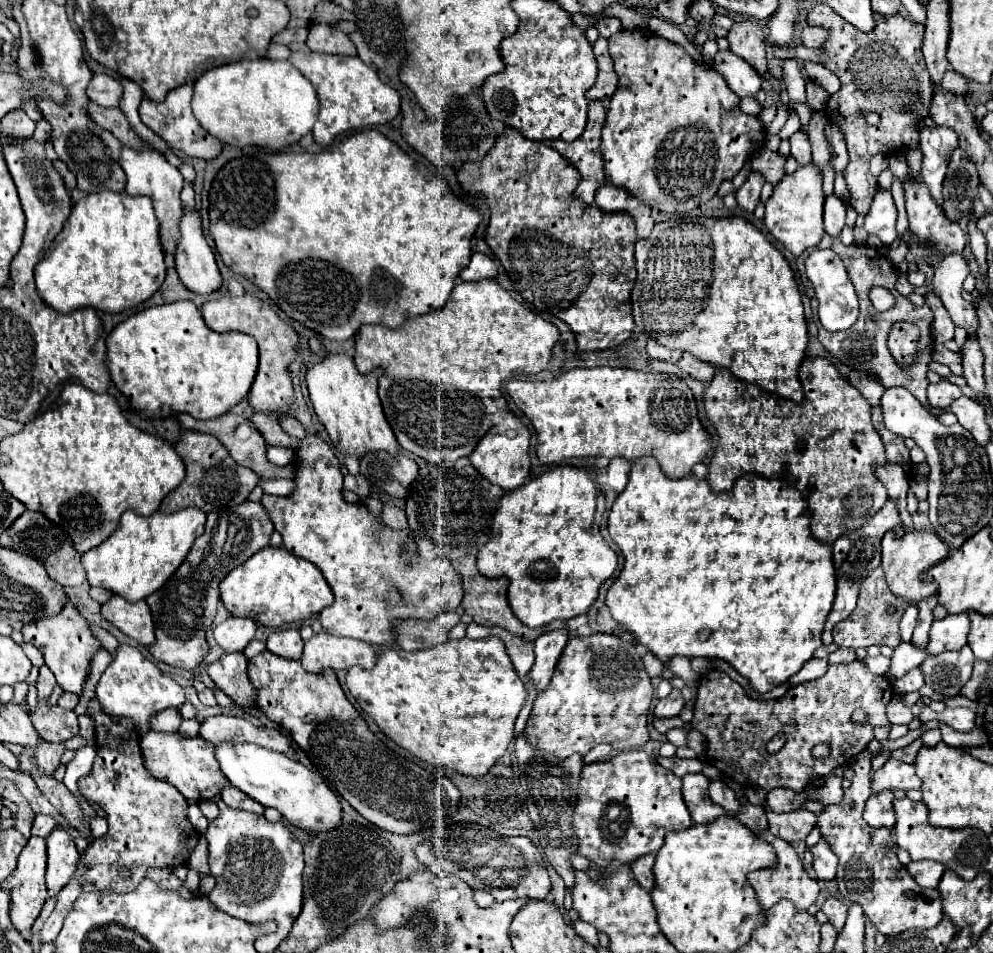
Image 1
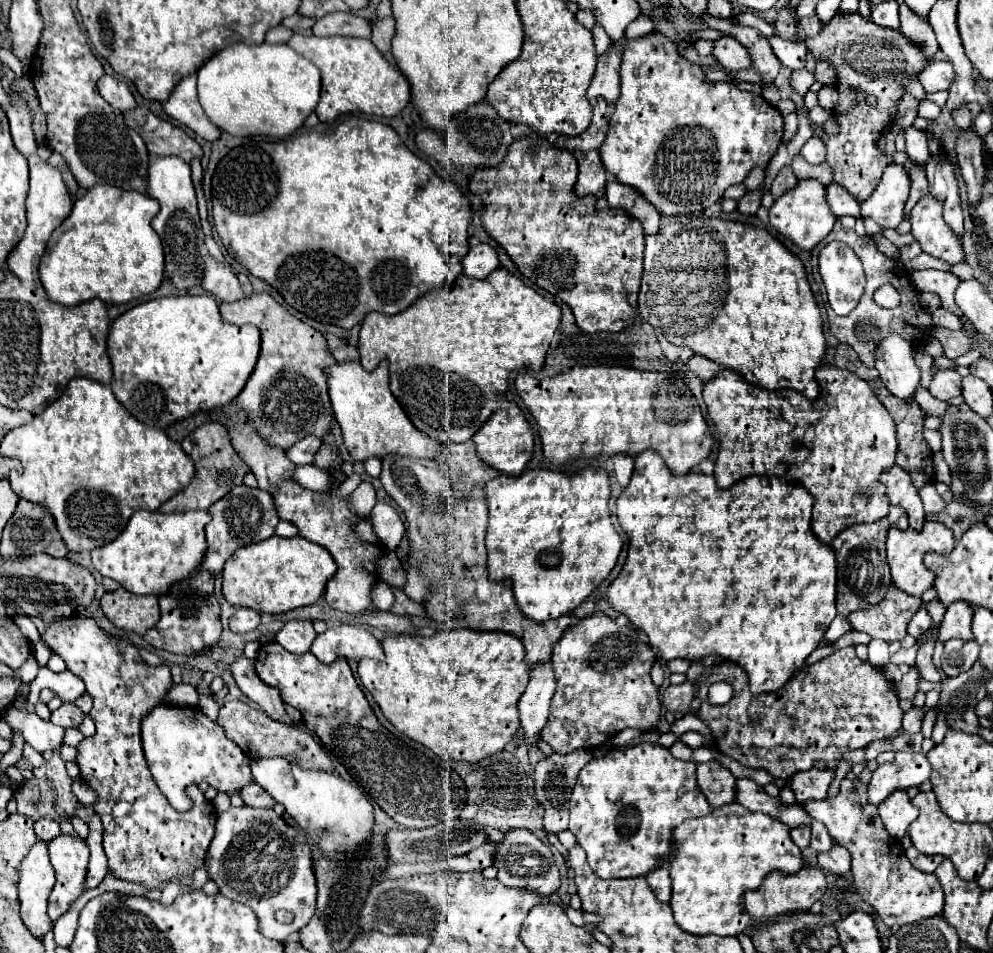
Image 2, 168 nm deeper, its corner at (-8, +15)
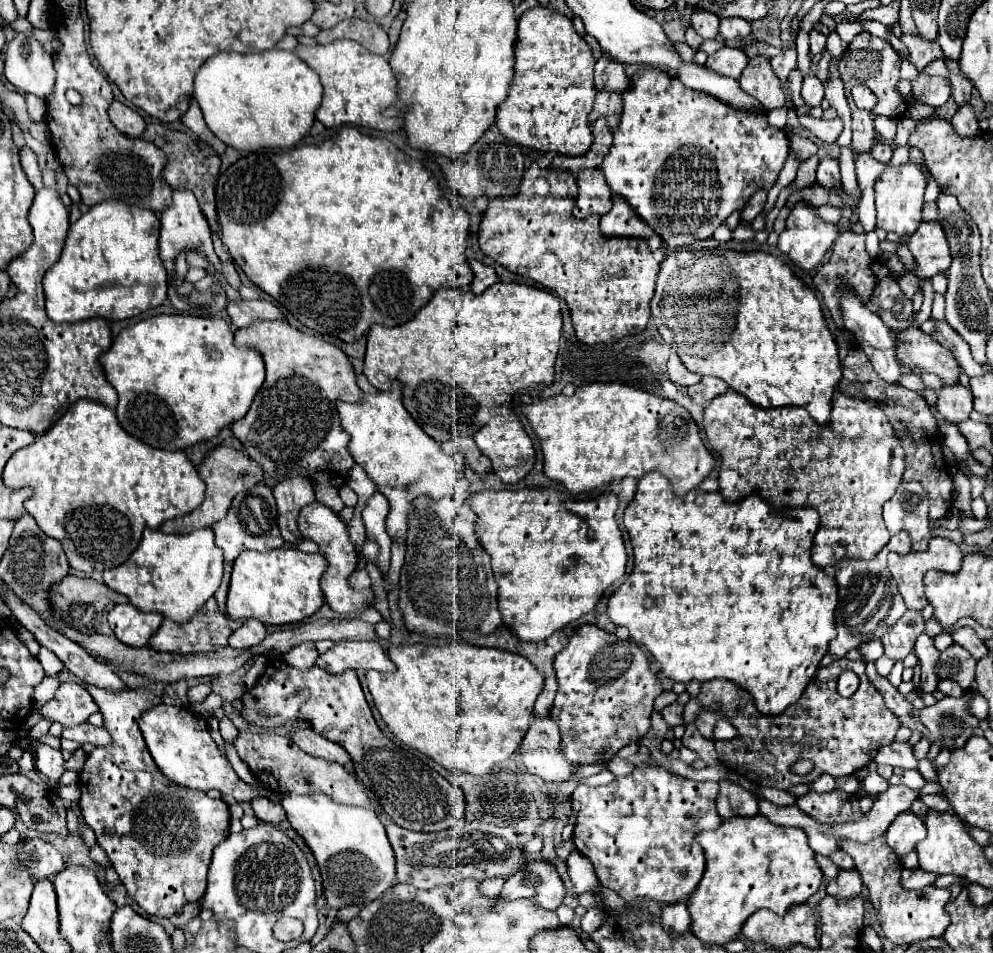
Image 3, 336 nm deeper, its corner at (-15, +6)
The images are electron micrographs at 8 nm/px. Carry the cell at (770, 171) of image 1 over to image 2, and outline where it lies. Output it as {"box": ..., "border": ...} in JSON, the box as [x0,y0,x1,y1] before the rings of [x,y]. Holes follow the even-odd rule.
{"box":[771,166,797,200],"border":[[[783,166],[783,168],[779,170],[779,174],[775,176],[773,184],[771,184],[771,194],[773,194],[773,198],[777,200],[781,194],[785,194],[789,188],[793,188],[795,182],[797,182],[797,176],[793,174],[791,166]]]}

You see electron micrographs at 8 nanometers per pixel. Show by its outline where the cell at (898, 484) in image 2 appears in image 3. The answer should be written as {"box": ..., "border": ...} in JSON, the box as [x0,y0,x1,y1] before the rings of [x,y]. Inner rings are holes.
{"box":[884,483,932,551],"border":[[[902,483],[896,491],[896,495],[884,503],[884,521],[890,535],[896,535],[900,531],[906,531],[912,541],[912,551],[924,551],[928,549],[928,541],[932,537],[930,525],[928,525],[928,493],[922,489],[920,483]]]}

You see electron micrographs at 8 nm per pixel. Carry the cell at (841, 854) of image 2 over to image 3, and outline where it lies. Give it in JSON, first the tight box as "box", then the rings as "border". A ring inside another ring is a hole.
{"box":[826,871,862,899],"border":[[[840,871],[840,875],[828,883],[826,893],[836,897],[836,899],[852,899],[858,897],[862,893],[862,879],[858,873],[854,871]]]}

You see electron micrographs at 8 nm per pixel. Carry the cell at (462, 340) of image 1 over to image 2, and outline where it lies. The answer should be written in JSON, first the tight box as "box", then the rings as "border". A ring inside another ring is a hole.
{"box":[359,268,561,476],"border":[[[497,268],[485,280],[461,274],[451,286],[425,294],[401,314],[387,316],[379,312],[369,312],[359,332],[359,354],[363,358],[363,368],[377,366],[379,360],[385,358],[389,360],[391,392],[419,432],[427,434],[439,444],[447,444],[465,442],[481,428],[473,436],[481,460],[503,474],[515,476],[523,474],[527,462],[531,460],[533,428],[523,416],[521,408],[515,402],[507,401],[507,378],[515,370],[543,368],[545,354],[559,328],[559,322],[561,308],[555,302],[545,300],[541,294],[525,286],[505,268]]]}

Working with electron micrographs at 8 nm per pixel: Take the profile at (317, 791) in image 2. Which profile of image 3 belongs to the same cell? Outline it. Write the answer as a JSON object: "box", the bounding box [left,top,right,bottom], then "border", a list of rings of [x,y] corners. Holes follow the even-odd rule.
{"box":[282,793,396,907],"border":[[[324,793],[282,795],[282,807],[292,829],[310,847],[324,885],[328,907],[366,905],[384,895],[396,881],[396,861],[384,825],[372,809],[338,805]]]}

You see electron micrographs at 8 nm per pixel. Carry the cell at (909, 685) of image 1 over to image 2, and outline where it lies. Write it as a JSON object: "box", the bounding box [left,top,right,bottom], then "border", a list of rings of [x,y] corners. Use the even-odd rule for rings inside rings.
{"box":[939,602,973,642],"border":[[[953,602],[941,624],[939,624],[939,642],[947,642],[949,638],[961,638],[961,640],[973,640],[971,632],[971,616],[973,616],[973,606],[965,602]]]}

